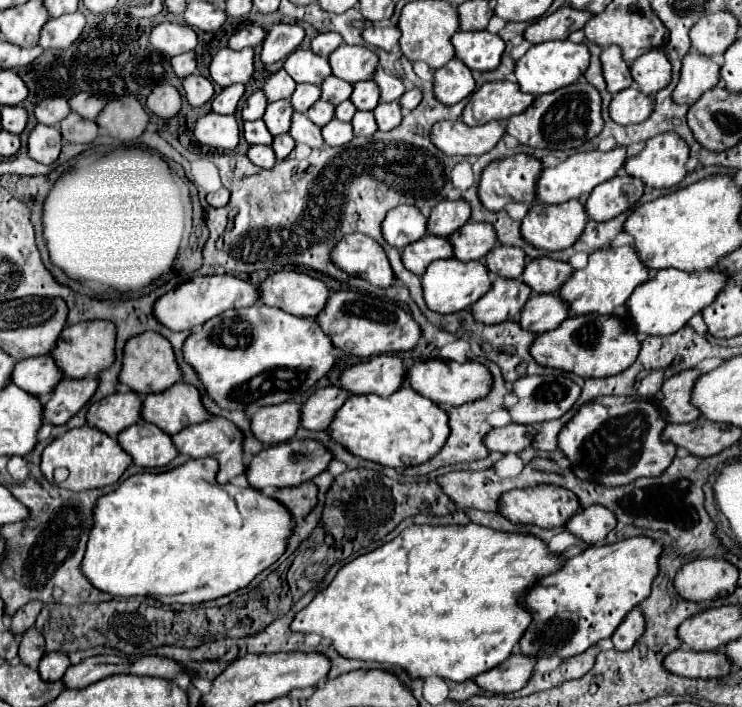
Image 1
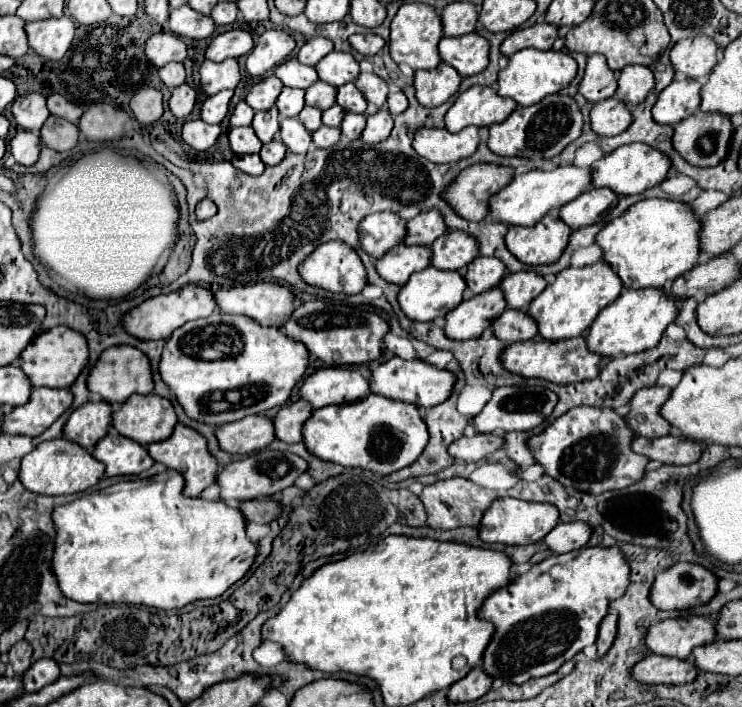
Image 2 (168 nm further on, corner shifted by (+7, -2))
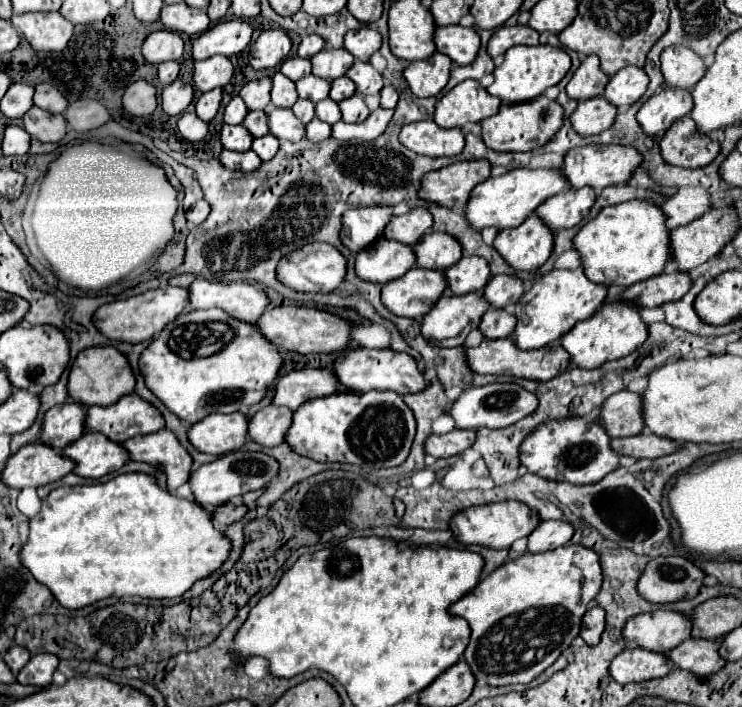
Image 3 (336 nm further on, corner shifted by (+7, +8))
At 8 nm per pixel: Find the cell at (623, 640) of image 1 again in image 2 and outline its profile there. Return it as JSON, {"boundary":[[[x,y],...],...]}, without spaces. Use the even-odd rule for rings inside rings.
{"boundary":[[[609,610],[605,620],[601,620],[601,628],[597,634],[597,656],[605,656],[605,652],[611,648],[617,634],[617,610]]]}

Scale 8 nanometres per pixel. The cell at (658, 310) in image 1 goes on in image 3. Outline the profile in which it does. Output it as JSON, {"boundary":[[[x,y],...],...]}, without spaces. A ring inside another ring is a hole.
{"boundary":[[[605,300],[601,310],[595,312],[591,318],[577,322],[569,334],[561,338],[561,344],[571,354],[571,366],[579,368],[597,368],[607,360],[617,360],[621,356],[631,354],[637,350],[649,336],[647,324],[641,318],[641,306],[633,304],[631,300]]]}

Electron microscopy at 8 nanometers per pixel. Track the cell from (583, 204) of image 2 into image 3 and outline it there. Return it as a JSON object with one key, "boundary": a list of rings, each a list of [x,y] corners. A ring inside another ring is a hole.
{"boundary":[[[591,186],[571,188],[547,198],[547,202],[541,204],[535,214],[539,214],[539,218],[543,218],[545,224],[551,226],[551,230],[573,228],[587,216],[591,206],[595,204],[595,198],[597,196]]]}

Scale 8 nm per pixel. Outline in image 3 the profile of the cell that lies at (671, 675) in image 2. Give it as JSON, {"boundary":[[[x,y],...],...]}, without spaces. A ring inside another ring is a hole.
{"boundary":[[[627,648],[611,662],[611,676],[621,682],[645,682],[663,678],[673,670],[673,662],[661,652],[649,652],[643,648]]]}

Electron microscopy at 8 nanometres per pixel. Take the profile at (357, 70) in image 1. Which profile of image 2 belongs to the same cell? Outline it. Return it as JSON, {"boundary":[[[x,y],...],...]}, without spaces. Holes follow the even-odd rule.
{"boundary":[[[329,52],[325,58],[319,60],[315,66],[319,80],[339,88],[347,82],[353,82],[359,76],[359,64],[351,54],[345,52]]]}

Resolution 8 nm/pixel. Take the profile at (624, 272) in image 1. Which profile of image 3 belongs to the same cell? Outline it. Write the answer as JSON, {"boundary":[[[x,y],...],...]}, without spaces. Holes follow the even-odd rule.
{"boundary":[[[581,266],[577,270],[549,270],[547,274],[543,274],[543,280],[531,286],[531,290],[523,294],[523,298],[515,306],[515,316],[519,322],[513,332],[513,342],[521,350],[549,346],[557,342],[557,338],[567,334],[575,326],[575,322],[589,318],[605,298],[607,286],[589,282]]]}

